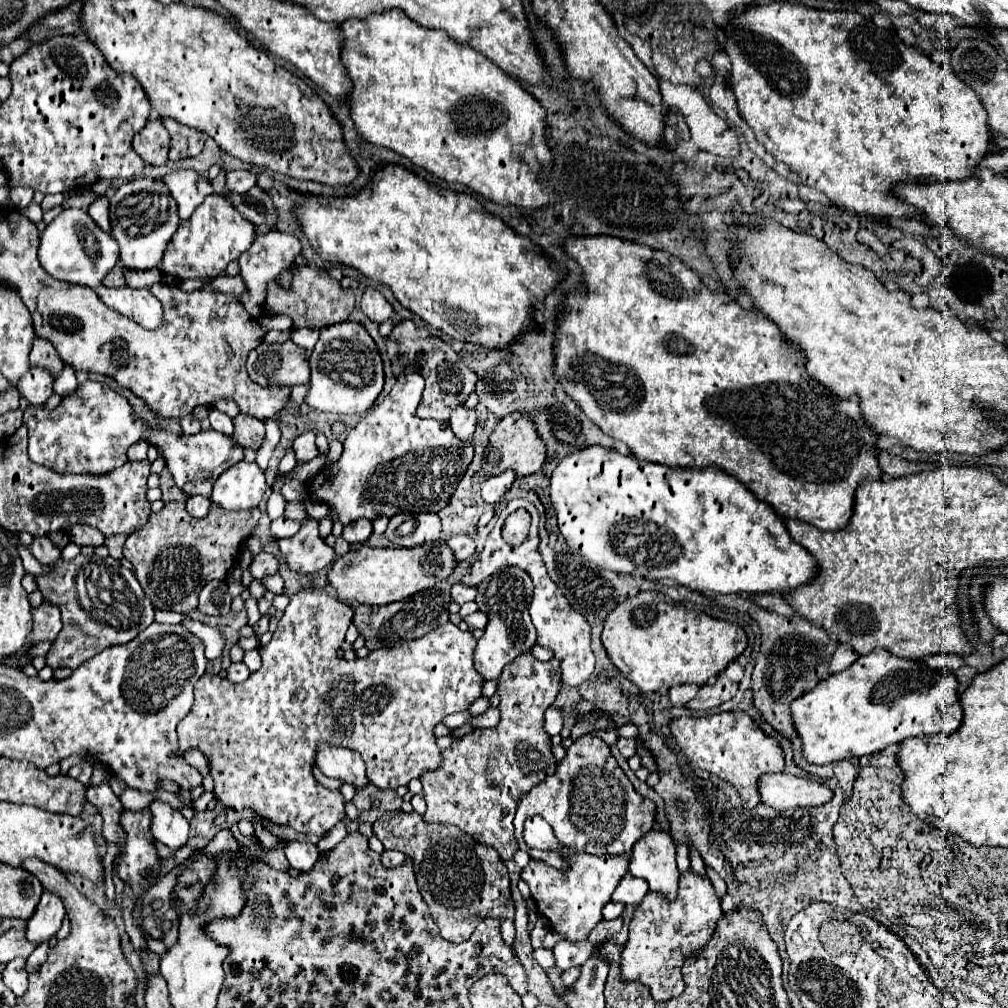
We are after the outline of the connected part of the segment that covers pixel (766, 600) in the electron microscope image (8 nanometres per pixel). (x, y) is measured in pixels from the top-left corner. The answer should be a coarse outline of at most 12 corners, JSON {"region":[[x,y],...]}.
{"region":[[748,595],[762,609],[796,615],[780,595]]}

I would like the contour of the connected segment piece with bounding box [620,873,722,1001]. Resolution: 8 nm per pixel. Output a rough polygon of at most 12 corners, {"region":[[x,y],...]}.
{"region":[[708,877],[674,903],[648,893],[620,955],[622,981],[680,995],[680,969],[722,917]]}

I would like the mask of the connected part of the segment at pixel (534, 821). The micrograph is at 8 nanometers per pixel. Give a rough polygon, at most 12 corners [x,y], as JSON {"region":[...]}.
{"region":[[530,817],[524,839],[530,847],[560,849],[552,827],[542,817]]}

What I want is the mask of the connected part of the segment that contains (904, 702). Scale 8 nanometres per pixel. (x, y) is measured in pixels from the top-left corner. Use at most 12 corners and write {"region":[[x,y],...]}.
{"region":[[884,649],[790,707],[808,763],[954,733],[958,681]]}

